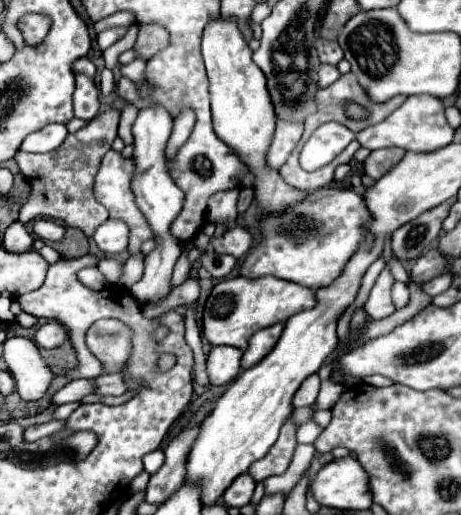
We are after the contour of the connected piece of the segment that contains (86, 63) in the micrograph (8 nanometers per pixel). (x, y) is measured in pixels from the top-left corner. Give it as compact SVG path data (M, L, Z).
M89 56L76 59L76 61L72 63L72 69L74 69L74 73L76 73L76 71L82 71L82 73L86 73L86 75L90 75L92 78L94 78L96 74L96 67Z

